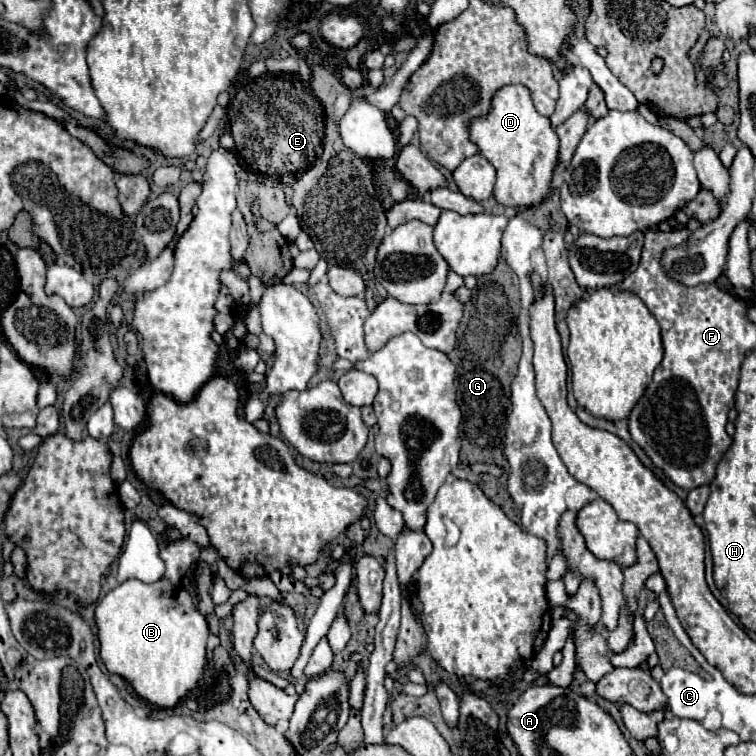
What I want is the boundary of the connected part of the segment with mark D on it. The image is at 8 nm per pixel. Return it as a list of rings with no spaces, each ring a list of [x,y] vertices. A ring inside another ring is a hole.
[[[507,84],[499,88],[491,98],[489,114],[473,118],[467,126],[467,132],[469,140],[479,148],[479,154],[495,168],[497,178],[493,196],[499,204],[511,208],[529,208],[541,204],[553,180],[559,138],[551,128],[549,118],[535,110],[527,86]]]

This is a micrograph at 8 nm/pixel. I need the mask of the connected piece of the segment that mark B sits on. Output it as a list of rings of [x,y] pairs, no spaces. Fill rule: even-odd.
[[[191,540],[171,542],[159,552],[161,560],[165,562],[165,574],[161,580],[153,584],[139,582],[137,578],[129,578],[123,584],[119,584],[115,590],[111,590],[101,602],[97,602],[95,608],[95,622],[97,622],[97,636],[101,644],[101,660],[109,674],[119,674],[125,678],[135,694],[149,702],[155,708],[175,708],[181,700],[189,696],[191,690],[197,688],[197,684],[203,678],[205,672],[205,648],[207,638],[211,634],[209,622],[203,612],[197,610],[191,594],[191,586],[195,584],[195,566],[199,560],[199,546]]]

